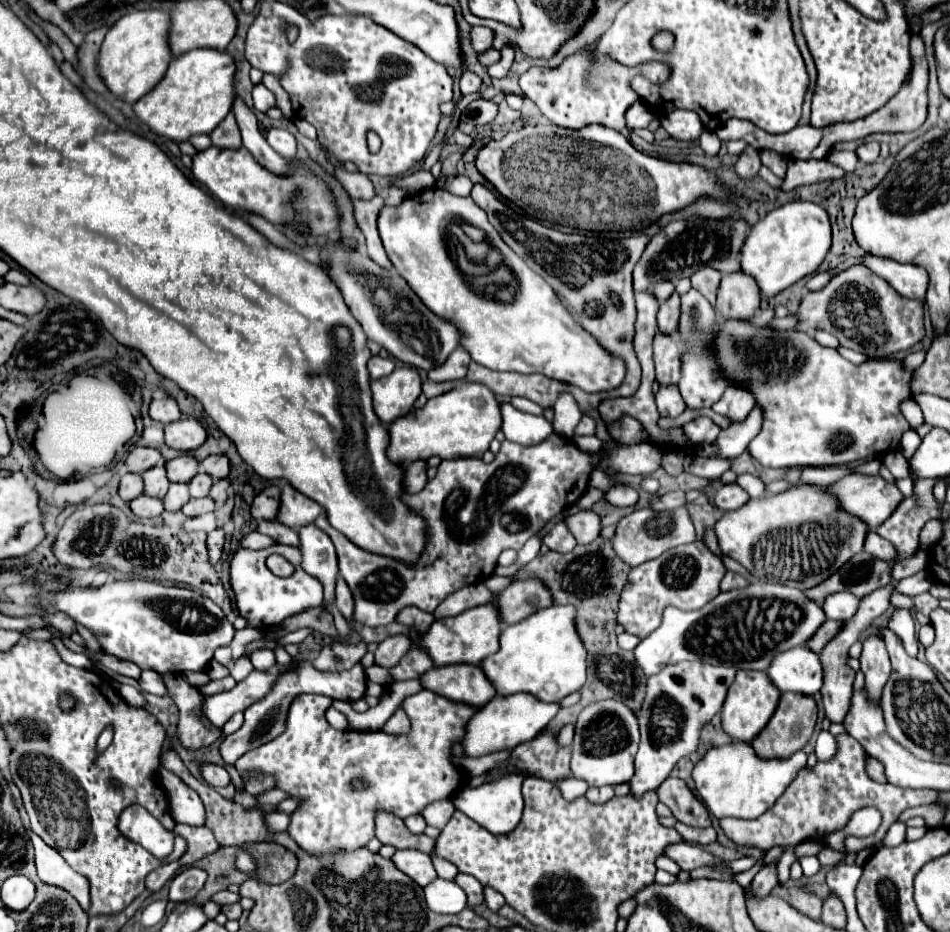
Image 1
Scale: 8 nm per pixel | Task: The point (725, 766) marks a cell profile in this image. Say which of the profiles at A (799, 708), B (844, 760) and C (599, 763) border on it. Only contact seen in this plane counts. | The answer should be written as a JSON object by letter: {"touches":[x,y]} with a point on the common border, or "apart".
{"A":{"touches":[773,757]},"B":{"touches":[768,808]},"C":"apart"}

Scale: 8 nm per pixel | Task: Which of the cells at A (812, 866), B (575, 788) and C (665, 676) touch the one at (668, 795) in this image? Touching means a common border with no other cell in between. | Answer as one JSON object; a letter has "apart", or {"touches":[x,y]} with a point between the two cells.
{"A":"apart","B":"apart","C":{"touches":[661,783]}}

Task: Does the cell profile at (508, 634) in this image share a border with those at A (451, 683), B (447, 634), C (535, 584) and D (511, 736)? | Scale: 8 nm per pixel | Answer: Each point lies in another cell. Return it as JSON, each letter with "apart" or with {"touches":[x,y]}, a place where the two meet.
{"A":{"touches":[488,678]},"B":{"touches":[498,645]},"C":{"touches":[529,615]},"D":{"touches":[531,694]}}

